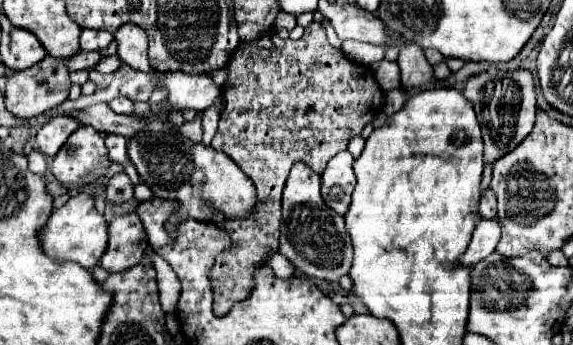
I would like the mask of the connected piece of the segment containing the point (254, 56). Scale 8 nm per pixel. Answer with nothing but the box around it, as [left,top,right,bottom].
[210,22,384,316]

